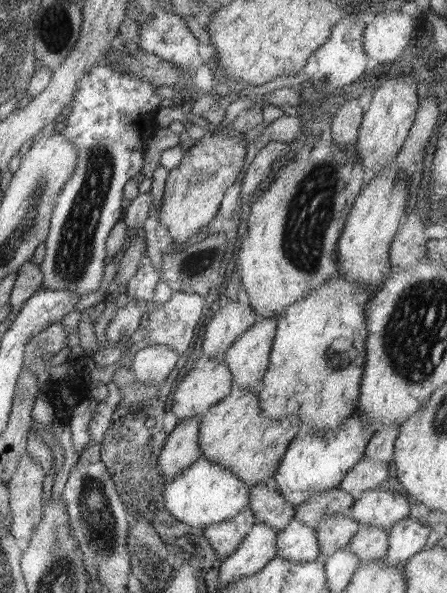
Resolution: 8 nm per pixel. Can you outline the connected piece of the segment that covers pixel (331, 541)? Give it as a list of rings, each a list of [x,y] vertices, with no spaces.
[[[349,514],[326,515],[318,521],[316,528],[320,554],[318,561],[326,562],[328,555],[332,555],[336,549],[346,547],[351,538],[360,530],[361,524],[352,519]]]

